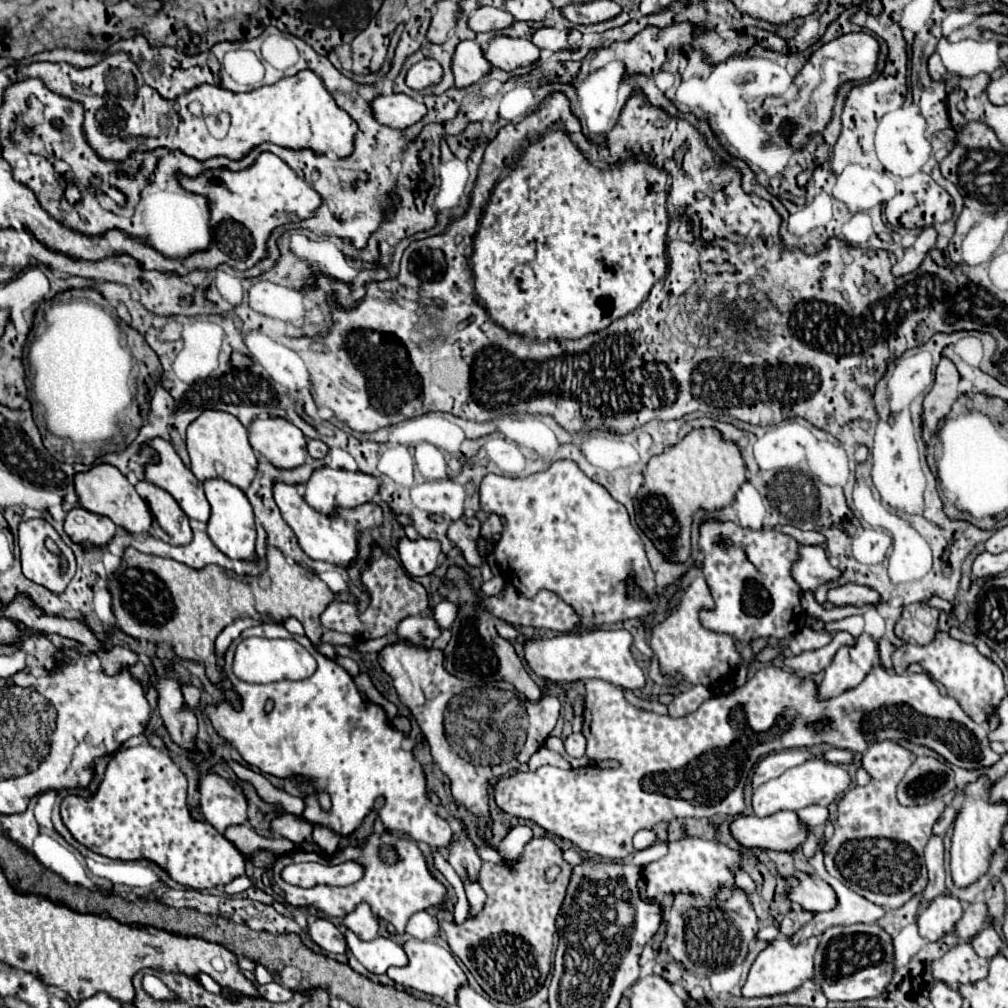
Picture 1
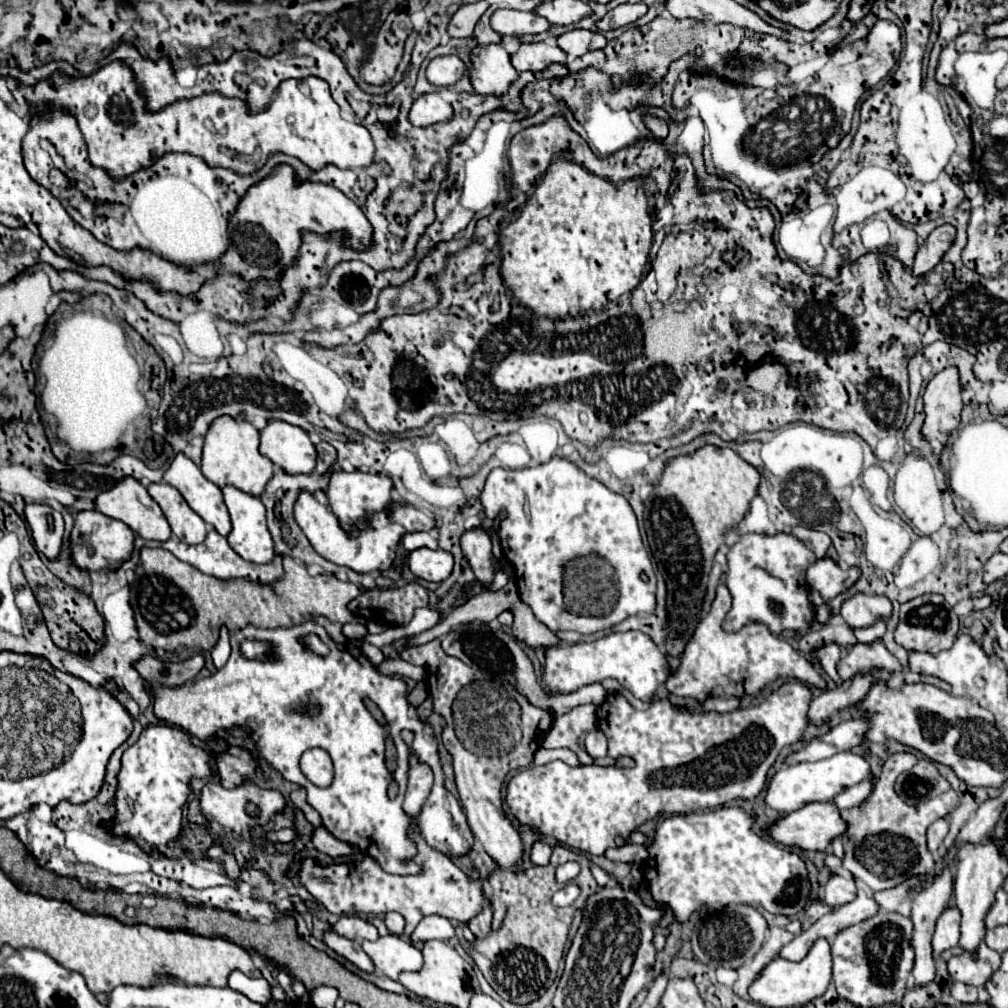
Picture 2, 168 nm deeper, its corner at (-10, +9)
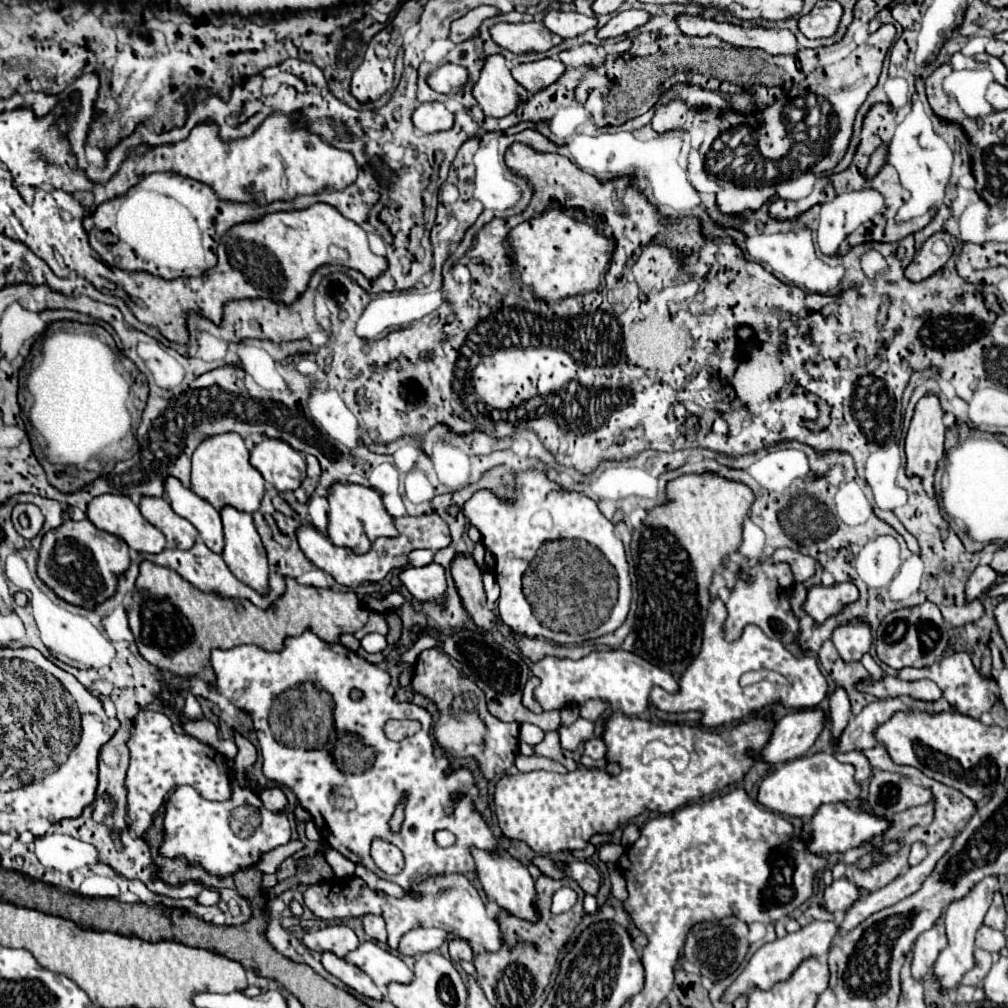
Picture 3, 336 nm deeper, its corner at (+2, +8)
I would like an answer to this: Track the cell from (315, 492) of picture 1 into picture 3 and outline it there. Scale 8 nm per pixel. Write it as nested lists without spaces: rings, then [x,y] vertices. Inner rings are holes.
[[[335,483],[327,495],[329,501],[329,539],[335,545],[351,547],[355,553],[367,553],[371,543],[377,537],[395,537],[397,529],[393,525],[393,517],[383,507],[381,495],[373,487],[357,485],[357,483]]]

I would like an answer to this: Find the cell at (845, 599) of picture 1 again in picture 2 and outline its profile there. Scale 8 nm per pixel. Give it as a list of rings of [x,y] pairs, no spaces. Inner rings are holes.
[[[855,594],[841,606],[841,616],[849,628],[869,628],[879,620],[889,620],[891,602],[885,596]]]

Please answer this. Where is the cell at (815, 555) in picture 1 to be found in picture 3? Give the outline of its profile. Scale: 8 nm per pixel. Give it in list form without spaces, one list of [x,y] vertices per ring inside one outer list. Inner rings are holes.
[[[851,581],[845,583],[835,583],[831,587],[825,587],[823,583],[809,587],[807,591],[807,601],[805,601],[805,611],[817,621],[825,621],[831,615],[837,615],[847,603],[857,601],[859,591]]]

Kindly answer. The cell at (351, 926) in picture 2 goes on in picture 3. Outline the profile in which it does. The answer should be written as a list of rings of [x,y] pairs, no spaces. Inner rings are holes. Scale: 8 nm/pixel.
[[[331,925],[317,931],[307,931],[303,937],[303,943],[315,951],[315,955],[323,951],[333,951],[339,957],[345,957],[349,951],[357,949],[359,939],[355,931],[347,925]]]

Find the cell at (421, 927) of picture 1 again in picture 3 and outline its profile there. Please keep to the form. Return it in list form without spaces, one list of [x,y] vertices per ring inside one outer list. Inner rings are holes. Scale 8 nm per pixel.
[[[417,927],[405,933],[399,941],[399,953],[401,955],[417,955],[435,951],[441,947],[441,943],[447,939],[447,933],[443,929],[425,929]]]

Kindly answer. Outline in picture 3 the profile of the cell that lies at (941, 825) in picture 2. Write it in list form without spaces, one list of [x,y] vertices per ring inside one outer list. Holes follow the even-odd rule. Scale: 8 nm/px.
[[[921,841],[913,843],[913,845],[911,845],[909,863],[911,863],[911,865],[917,865],[917,863],[919,863],[919,861],[923,861],[925,857],[927,857],[927,847],[925,847],[925,843],[921,843]]]

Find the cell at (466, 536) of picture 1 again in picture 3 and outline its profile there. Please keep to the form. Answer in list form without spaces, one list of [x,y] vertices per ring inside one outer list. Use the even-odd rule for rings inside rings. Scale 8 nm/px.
[[[457,555],[451,561],[451,575],[461,595],[463,607],[471,613],[473,621],[481,629],[491,629],[497,623],[495,613],[487,607],[487,597],[483,589],[483,575],[473,555]]]

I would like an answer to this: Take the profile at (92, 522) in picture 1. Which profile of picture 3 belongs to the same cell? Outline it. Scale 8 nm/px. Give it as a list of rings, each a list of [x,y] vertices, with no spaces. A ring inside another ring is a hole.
[[[67,519],[55,529],[55,539],[57,543],[53,543],[53,531],[43,537],[37,575],[61,599],[91,609],[115,593],[117,575],[129,567],[129,547],[121,537],[97,529],[89,519]]]

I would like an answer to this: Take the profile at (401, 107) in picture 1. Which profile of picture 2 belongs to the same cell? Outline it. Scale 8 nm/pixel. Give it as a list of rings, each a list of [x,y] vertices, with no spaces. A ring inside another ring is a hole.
[[[423,94],[415,100],[409,120],[413,126],[427,128],[437,122],[447,122],[453,118],[453,108],[449,102],[445,102],[439,94]]]

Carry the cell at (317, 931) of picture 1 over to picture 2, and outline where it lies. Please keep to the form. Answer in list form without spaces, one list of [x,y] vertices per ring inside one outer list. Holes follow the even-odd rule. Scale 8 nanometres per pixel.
[[[333,930],[325,934],[325,944],[337,952],[339,956],[343,956],[345,960],[349,960],[353,966],[357,966],[359,970],[363,972],[369,972],[369,974],[375,974],[375,968],[373,968],[373,962],[369,960],[369,956],[365,956],[363,948],[355,942],[355,940],[347,940],[339,934],[335,934]]]

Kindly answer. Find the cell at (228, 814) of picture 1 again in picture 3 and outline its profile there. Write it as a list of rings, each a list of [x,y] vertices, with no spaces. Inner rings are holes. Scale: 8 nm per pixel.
[[[235,779],[231,781],[231,797],[227,801],[209,801],[203,799],[195,787],[183,785],[175,793],[169,795],[165,803],[165,845],[163,853],[167,857],[183,855],[191,865],[201,865],[205,871],[217,877],[231,875],[239,869],[247,869],[255,865],[261,853],[275,849],[291,839],[291,827],[287,815],[267,811],[261,805],[261,799],[239,785]],[[243,807],[243,837],[239,837],[231,829],[231,813],[233,809]]]

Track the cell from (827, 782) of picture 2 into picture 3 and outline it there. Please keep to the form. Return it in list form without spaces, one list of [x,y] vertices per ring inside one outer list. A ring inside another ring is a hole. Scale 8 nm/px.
[[[817,753],[811,757],[799,757],[795,761],[787,761],[771,771],[759,785],[757,801],[775,811],[789,817],[809,819],[821,803],[837,803],[837,801],[855,801],[859,797],[859,785],[853,779],[853,765],[841,763],[833,753]]]

